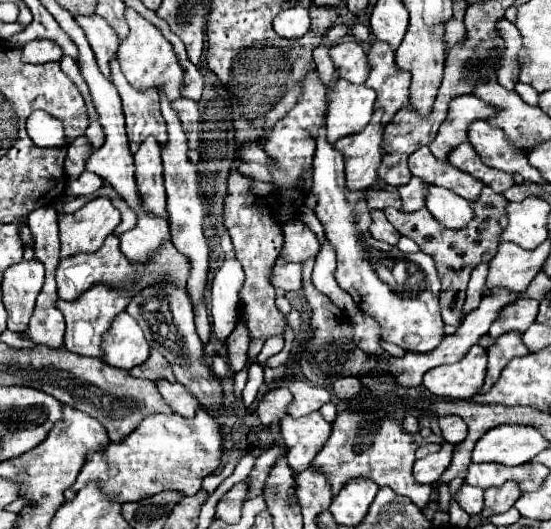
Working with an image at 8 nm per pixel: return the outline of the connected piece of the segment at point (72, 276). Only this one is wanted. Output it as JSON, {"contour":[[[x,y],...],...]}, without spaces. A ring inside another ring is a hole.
{"contour":[[[108,235],[104,245],[96,253],[88,253],[88,255],[78,253],[74,257],[60,259],[60,265],[56,269],[58,297],[64,301],[74,301],[76,297],[80,297],[84,291],[88,291],[96,283],[124,285],[124,289],[128,289],[128,293],[132,293],[132,297],[134,297],[146,287],[158,287],[164,283],[176,283],[176,285],[180,285],[180,289],[184,289],[184,281],[188,281],[188,261],[184,255],[176,253],[172,241],[168,241],[168,245],[164,245],[164,249],[160,249],[160,253],[156,253],[156,257],[152,257],[152,261],[148,261],[148,265],[132,265],[132,261],[128,261],[120,253],[118,235]],[[164,273],[168,273],[168,277],[164,277]]]}

